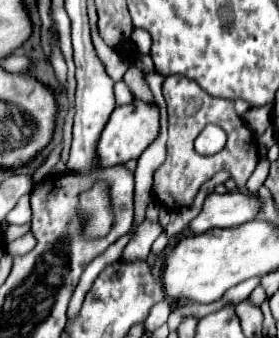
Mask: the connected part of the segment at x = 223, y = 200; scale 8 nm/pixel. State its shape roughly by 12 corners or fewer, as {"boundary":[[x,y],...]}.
{"boundary":[[211,193],[189,221],[197,235],[237,227],[261,211],[259,195]]}

